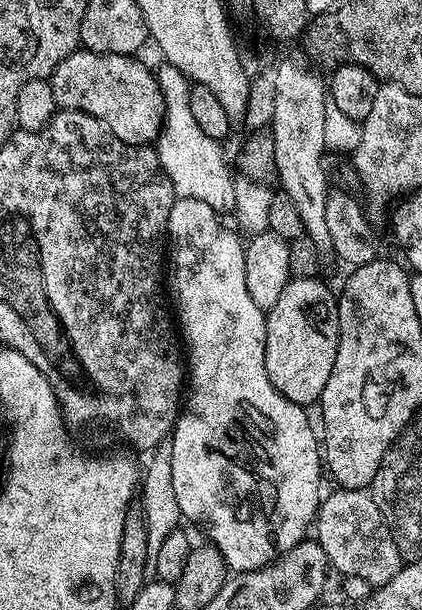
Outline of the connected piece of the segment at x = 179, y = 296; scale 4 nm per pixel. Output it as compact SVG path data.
M177 198L174 201L173 207L171 208L171 216L169 217L169 232L167 235L167 246L171 251L173 250L173 298L171 294L171 302L175 307L175 318L179 323L179 334L183 339L184 349L187 351L187 397L184 399L183 405L180 407L177 422L173 426L171 431L171 449L173 452L173 467L171 468L171 480L175 487L175 500L179 504L181 509L182 519L187 523L198 522L199 525L205 529L205 534L210 543L215 546L221 547L221 555L225 561L226 566L229 567L230 571L242 574L248 570L258 570L263 568L269 562L274 562L276 558L286 554L291 548L295 548L295 544L299 544L306 537L305 534L310 533L311 527L314 525L317 510L321 507L321 499L323 497L323 489L321 490L321 474L323 478L323 450L319 445L319 434L313 426L309 423L310 411L306 407L295 404L291 400L287 400L287 396L283 396L273 385L271 380L267 376L267 364L265 363L265 316L266 311L259 308L259 304L255 304L255 300L251 300L251 292L247 292L247 276L243 276L243 260L245 259L245 248L242 239L237 239L227 227L224 226L222 215L218 214L216 210L212 210L208 204L203 204L203 200L191 200L190 198Z

